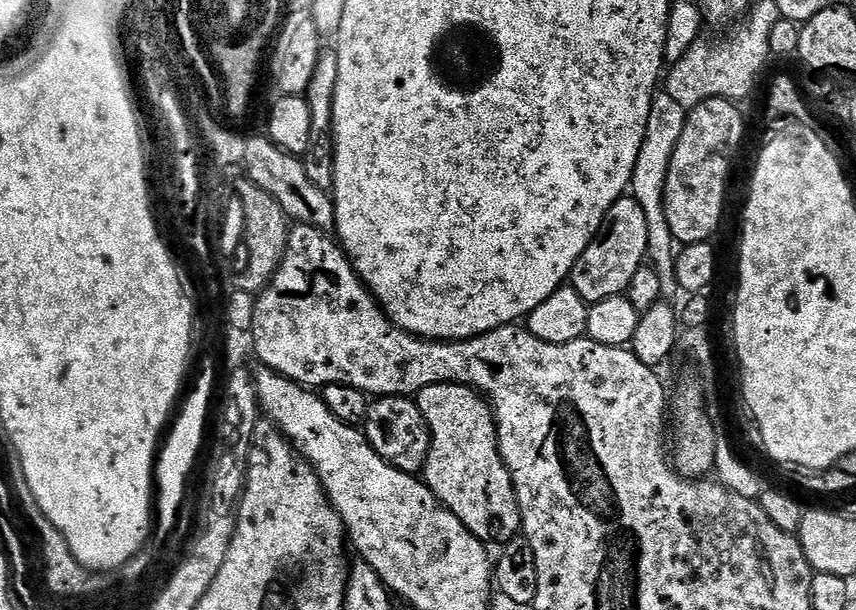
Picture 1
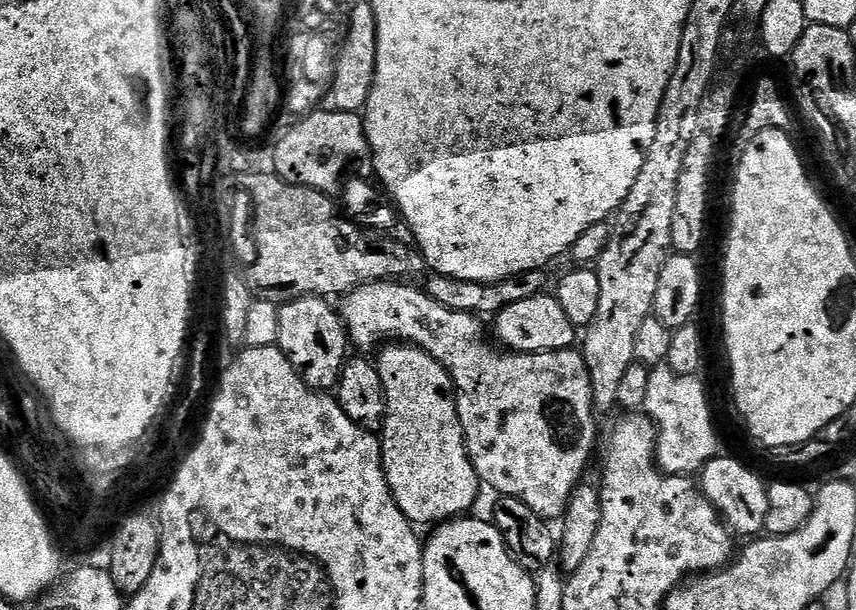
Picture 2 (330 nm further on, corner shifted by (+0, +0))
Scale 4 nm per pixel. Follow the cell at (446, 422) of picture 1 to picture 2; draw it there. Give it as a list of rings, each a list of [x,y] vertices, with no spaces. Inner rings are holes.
[[[403,342],[389,343],[381,347],[379,352],[380,357],[375,357],[374,363],[384,387],[380,452],[384,455],[386,482],[390,486],[390,494],[394,494],[394,502],[398,502],[398,510],[402,510],[402,514],[406,514],[406,518],[416,526],[436,526],[471,513],[468,511],[480,496],[482,481],[468,457],[464,431],[456,409],[456,389],[452,387],[448,371],[430,354]]]

